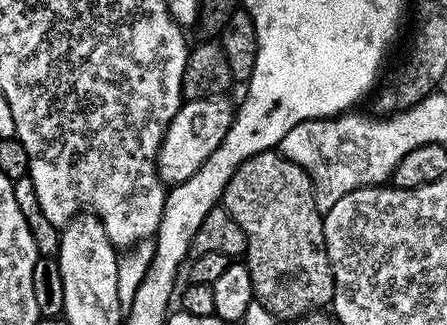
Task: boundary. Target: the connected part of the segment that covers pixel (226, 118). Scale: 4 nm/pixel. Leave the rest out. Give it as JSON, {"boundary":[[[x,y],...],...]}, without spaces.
{"boundary":[[[231,96],[223,97],[197,97],[188,99],[181,104],[168,125],[166,135],[160,144],[160,152],[156,154],[156,171],[160,180],[165,183],[175,183],[190,179],[214,151],[218,151],[218,143],[226,139],[226,131],[230,131],[236,119],[237,106],[232,105]]]}

